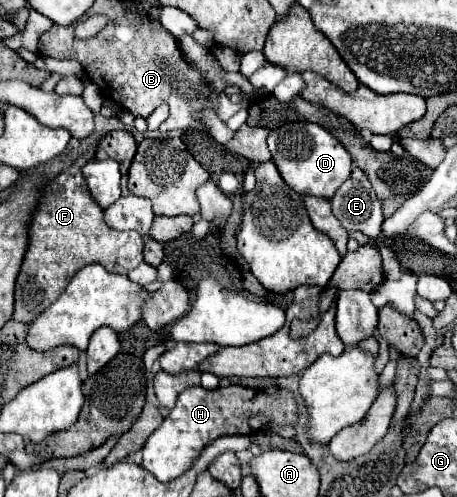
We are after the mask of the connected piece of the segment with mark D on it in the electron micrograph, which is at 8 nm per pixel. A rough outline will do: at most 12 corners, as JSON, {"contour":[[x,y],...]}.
{"contour":[[317,123],[267,137],[283,181],[331,199],[349,179],[345,147]]}

